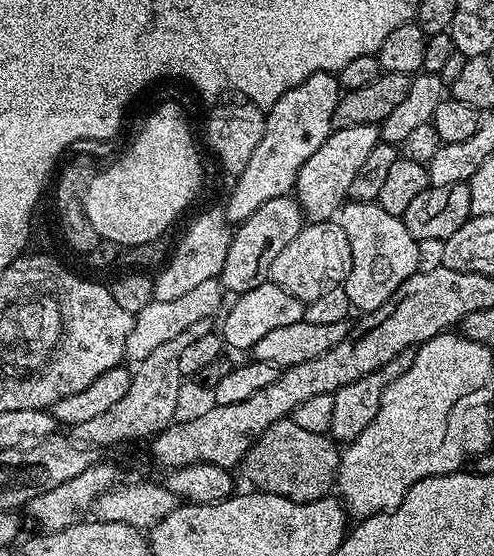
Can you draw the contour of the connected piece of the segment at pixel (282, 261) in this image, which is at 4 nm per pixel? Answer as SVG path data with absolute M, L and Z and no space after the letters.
M340 221L309 222L302 225L299 236L275 256L271 263L268 281L279 284L291 296L300 302L309 303L318 300L323 292L342 285L351 272L351 244L347 232L343 232Z

